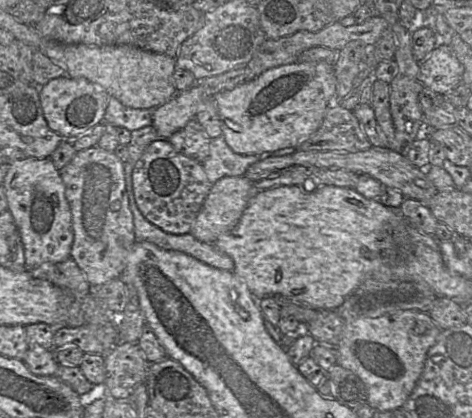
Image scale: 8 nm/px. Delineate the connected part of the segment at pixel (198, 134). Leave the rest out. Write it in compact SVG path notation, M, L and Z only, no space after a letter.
M193 118L167 141L177 152L202 163L209 154L211 139L197 119Z

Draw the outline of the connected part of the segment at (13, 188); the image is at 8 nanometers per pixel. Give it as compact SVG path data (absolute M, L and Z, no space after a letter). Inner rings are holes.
M50 158L18 160L6 167L2 186L7 210L14 218L24 247L25 266L34 269L45 262L70 258L73 243L72 217L65 196L65 185Z

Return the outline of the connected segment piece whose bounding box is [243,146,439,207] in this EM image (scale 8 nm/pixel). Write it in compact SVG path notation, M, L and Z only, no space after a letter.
M373 146L366 151L355 153L346 151L294 151L284 156L267 157L249 166L243 176L255 183L293 172L310 173L318 170L345 170L358 175L369 175L378 180L386 189L395 189L401 192L405 198L417 200L427 207L428 201L439 192L427 177L426 169L414 166L404 153Z

